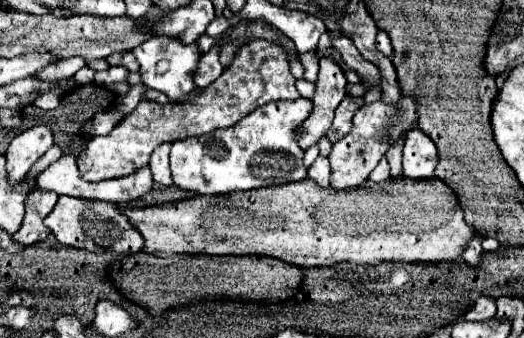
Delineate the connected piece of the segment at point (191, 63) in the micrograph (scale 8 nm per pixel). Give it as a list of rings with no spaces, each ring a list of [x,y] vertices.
[[[155,35],[155,37],[143,41],[139,47],[135,47],[133,55],[137,57],[137,61],[141,65],[143,83],[151,89],[165,93],[171,101],[179,101],[195,91],[197,85],[195,85],[193,77],[195,77],[199,59],[201,59],[197,43],[185,45],[181,39],[171,39],[167,35],[159,35],[159,37]]]

